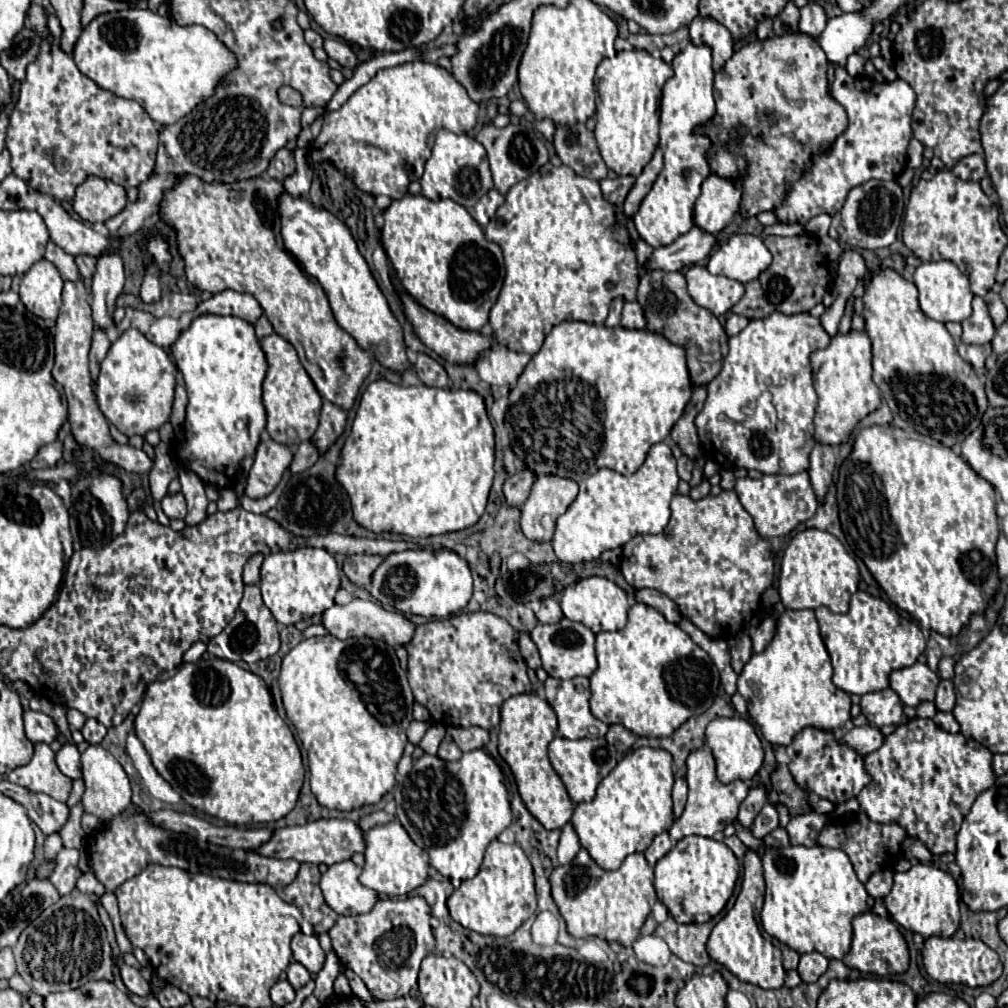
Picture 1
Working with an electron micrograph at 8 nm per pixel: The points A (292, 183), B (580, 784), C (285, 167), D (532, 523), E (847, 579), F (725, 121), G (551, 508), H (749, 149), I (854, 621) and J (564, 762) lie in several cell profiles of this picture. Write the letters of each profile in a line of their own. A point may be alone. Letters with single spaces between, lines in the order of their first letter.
A
B J
C
D G
E
F H
I

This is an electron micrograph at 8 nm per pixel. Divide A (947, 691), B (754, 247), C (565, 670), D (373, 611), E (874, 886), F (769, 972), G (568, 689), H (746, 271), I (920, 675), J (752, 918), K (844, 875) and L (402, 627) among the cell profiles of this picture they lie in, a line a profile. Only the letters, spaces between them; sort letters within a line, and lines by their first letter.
A
B H
C
D L
E
F J
G
I
K

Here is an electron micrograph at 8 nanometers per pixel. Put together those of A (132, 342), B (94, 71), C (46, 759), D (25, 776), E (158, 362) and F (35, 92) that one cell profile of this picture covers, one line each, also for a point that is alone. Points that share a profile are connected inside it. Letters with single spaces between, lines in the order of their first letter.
A E
B
C D
F

